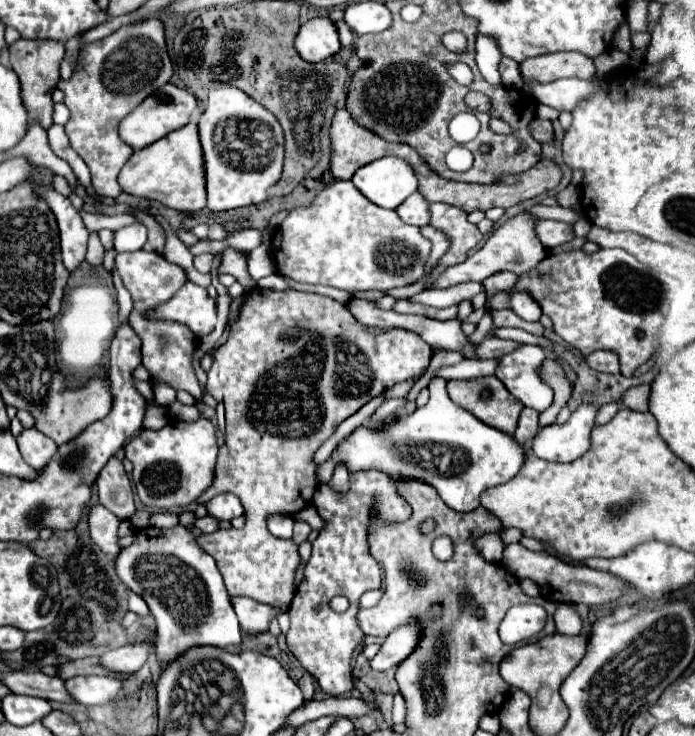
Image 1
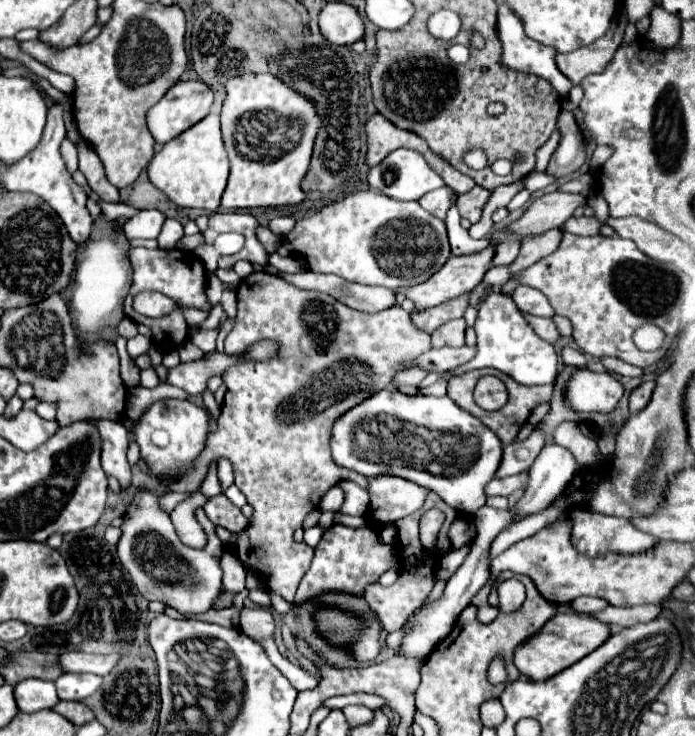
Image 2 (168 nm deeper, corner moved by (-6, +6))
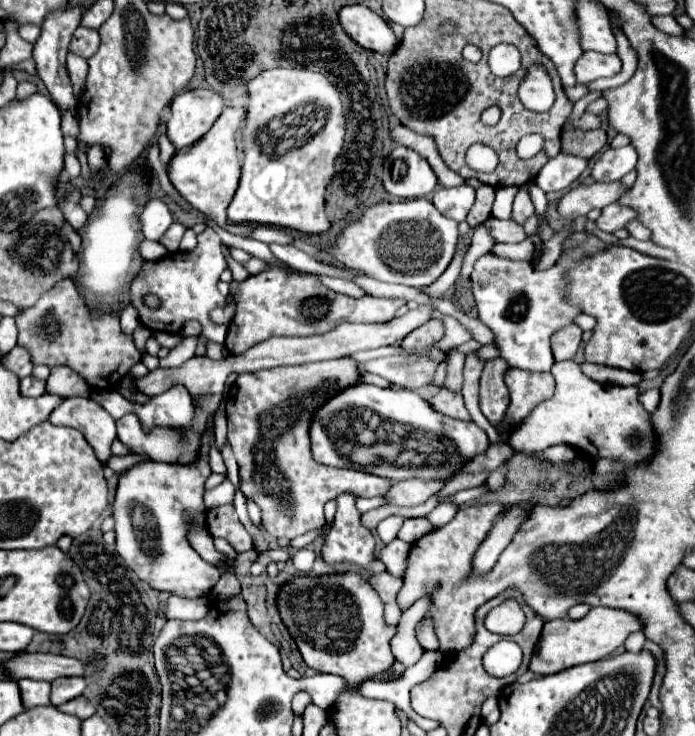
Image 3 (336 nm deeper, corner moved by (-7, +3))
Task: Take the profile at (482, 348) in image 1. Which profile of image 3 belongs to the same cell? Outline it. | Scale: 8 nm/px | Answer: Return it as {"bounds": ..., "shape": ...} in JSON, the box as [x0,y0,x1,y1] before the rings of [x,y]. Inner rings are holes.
{"bounds":[365,357,435,389],"shape":[[[381,357],[365,363],[369,373],[385,377],[393,385],[401,385],[405,389],[417,389],[427,385],[433,379],[435,363],[425,357]]]}

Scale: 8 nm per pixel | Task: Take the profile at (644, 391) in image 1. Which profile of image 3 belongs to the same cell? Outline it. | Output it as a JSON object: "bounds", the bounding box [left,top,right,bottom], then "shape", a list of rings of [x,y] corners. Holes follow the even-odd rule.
{"bounds":[639,389,659,413],"shape":[[[649,389],[649,391],[641,393],[639,401],[645,405],[645,409],[647,409],[649,413],[653,413],[653,411],[657,409],[657,405],[659,405],[659,389]]]}

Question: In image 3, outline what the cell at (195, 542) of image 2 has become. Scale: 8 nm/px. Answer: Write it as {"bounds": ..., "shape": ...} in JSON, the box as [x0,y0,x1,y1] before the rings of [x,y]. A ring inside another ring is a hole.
{"bounds":[203,479,235,509],"shape":[[[227,479],[227,481],[223,481],[217,489],[205,491],[205,497],[203,497],[205,509],[213,509],[213,507],[219,507],[219,505],[233,503],[233,495],[235,495],[235,487],[233,487],[233,483]]]}

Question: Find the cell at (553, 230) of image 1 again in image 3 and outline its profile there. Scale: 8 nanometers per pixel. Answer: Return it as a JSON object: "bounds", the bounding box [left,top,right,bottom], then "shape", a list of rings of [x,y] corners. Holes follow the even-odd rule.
{"bounds":[597,203,637,233],"shape":[[[613,203],[603,209],[601,217],[597,219],[597,227],[605,233],[615,233],[617,229],[623,229],[627,223],[631,223],[635,219],[637,219],[637,213],[631,207],[621,205],[621,203]]]}

